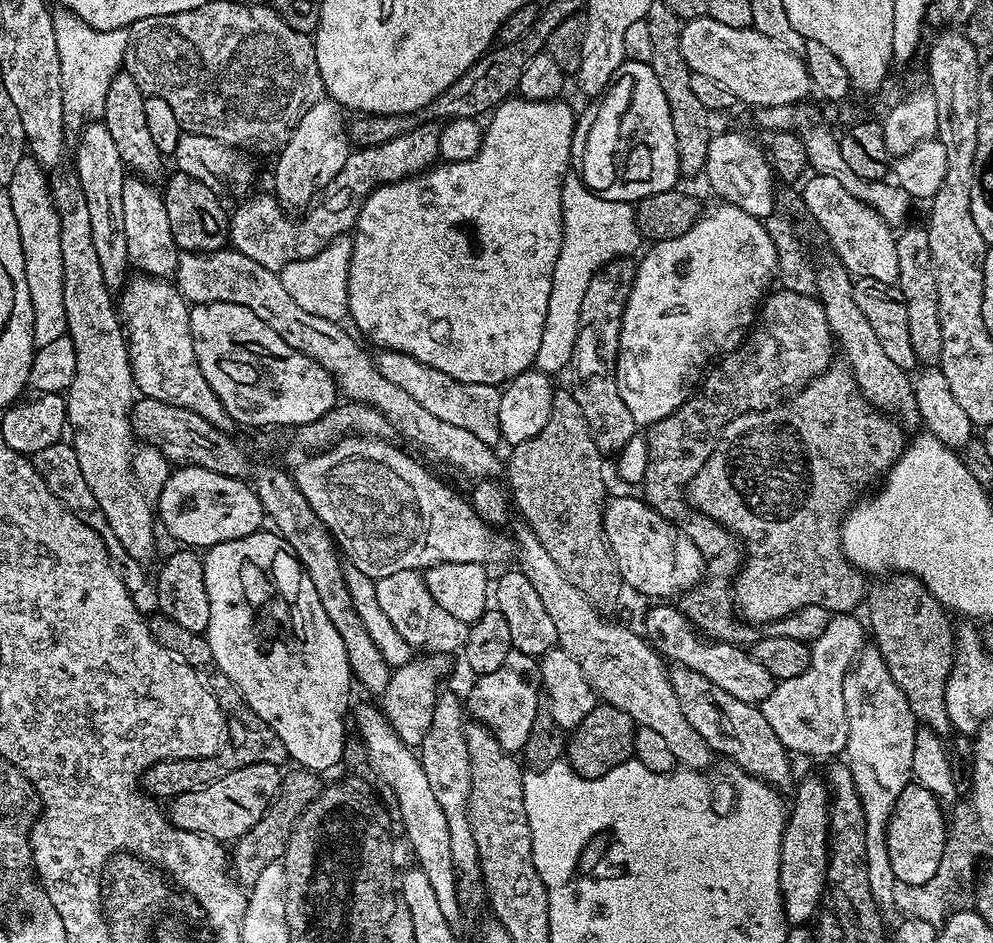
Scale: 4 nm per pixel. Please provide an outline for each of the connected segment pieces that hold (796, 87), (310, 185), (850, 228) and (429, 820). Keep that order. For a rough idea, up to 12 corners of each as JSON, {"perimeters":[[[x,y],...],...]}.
{"perimeters":[[[709,15],[680,30],[692,73],[741,105],[799,105],[803,59]],[[321,98],[279,149],[274,195],[304,210],[346,166],[345,109]],[[809,175],[802,195],[835,259],[895,285],[893,229],[838,178]],[[377,705],[357,706],[354,732],[376,780],[404,815],[415,863],[442,915],[462,892],[446,814],[419,755]]]}

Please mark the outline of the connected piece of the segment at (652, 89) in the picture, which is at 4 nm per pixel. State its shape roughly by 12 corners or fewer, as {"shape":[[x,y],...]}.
{"shape":[[625,59],[579,175],[632,204],[681,179],[651,64]]}

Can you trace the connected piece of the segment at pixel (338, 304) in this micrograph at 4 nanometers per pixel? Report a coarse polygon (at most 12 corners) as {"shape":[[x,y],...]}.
{"shape":[[352,236],[278,273],[302,310],[348,316]]}

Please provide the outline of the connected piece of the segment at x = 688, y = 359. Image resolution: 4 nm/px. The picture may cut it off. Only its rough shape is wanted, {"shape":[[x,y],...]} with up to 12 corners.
{"shape":[[717,203],[639,257],[618,394],[637,426],[744,343],[764,221]]}

